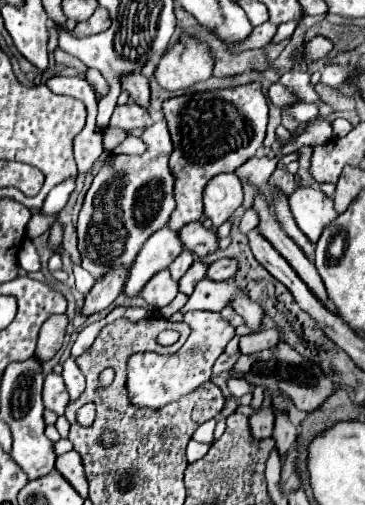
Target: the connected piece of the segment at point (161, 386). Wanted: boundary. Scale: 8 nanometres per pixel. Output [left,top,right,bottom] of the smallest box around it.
[126,310,234,408]

